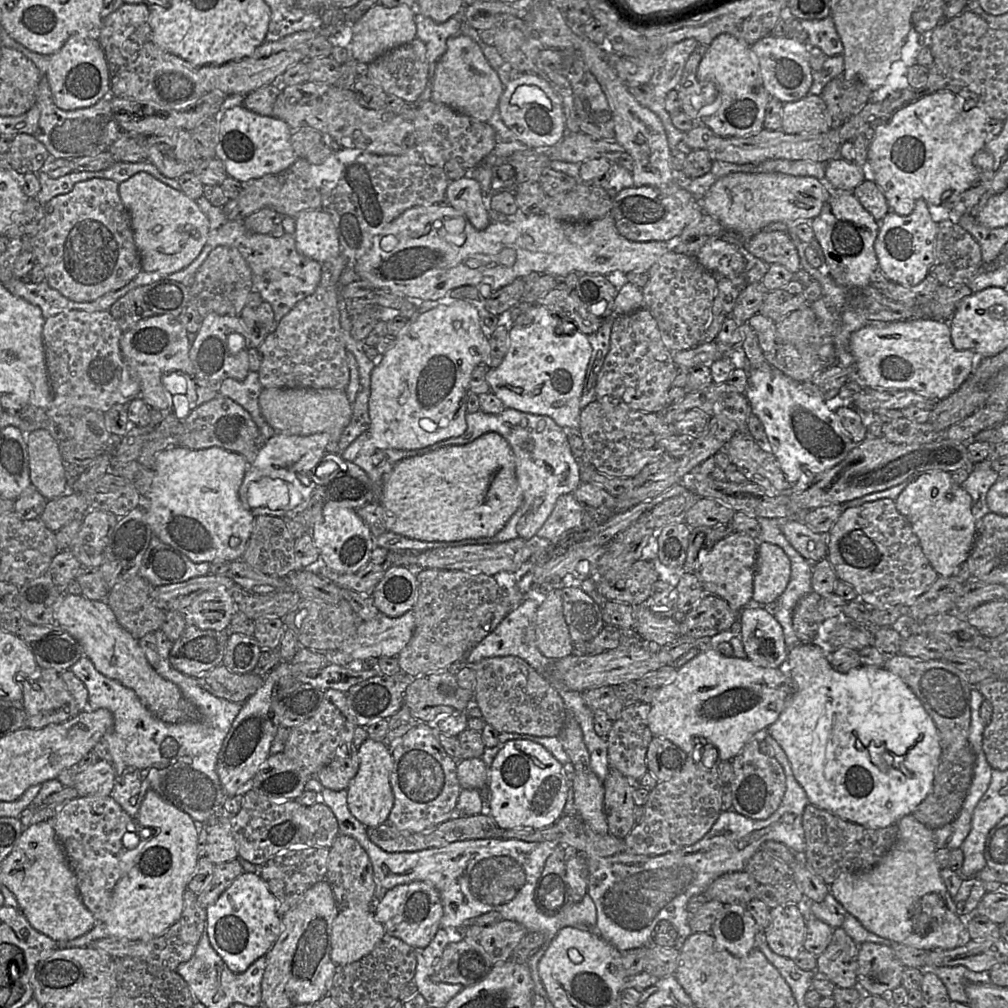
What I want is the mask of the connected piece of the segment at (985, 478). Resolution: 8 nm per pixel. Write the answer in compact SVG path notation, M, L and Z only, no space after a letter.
M987 458L976 463L969 472L967 479L961 484L961 487L971 497L971 513L975 524L977 524L984 515L989 513L986 495L990 487L999 477L998 473L991 467L991 459Z

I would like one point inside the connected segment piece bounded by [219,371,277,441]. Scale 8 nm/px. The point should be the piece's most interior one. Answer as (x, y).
(246, 393)

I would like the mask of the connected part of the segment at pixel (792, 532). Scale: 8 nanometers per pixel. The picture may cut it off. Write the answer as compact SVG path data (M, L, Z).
M801 519L781 521L781 530L791 545L809 562L827 557L828 533L815 532Z

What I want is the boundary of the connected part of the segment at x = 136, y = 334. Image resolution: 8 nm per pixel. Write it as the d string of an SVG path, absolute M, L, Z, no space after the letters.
M157 315L143 319L123 332L120 348L132 377L139 384L139 396L143 401L150 408L161 412L173 411L173 395L163 385L163 376L178 372L194 377L188 332L184 325L173 315Z

